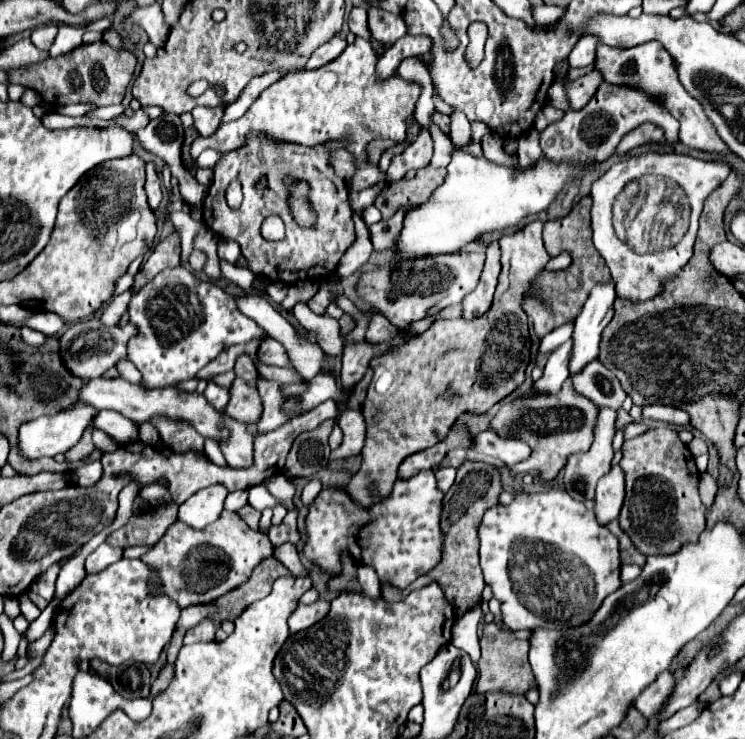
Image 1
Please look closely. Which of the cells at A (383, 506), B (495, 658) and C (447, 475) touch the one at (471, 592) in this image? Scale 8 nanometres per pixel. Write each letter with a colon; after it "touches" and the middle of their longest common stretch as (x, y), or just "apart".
A: touches (441, 552)
B: apart
C: touches (453, 482)

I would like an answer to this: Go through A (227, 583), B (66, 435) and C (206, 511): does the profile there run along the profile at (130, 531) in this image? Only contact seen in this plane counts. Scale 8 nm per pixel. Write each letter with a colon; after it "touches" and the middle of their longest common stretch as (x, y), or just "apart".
A: touches (163, 534)
B: apart
C: touches (177, 512)

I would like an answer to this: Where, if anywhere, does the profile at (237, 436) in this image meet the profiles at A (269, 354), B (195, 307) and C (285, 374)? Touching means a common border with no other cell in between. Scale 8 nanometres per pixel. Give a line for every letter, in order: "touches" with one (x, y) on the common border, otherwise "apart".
A: apart
B: apart
C: apart

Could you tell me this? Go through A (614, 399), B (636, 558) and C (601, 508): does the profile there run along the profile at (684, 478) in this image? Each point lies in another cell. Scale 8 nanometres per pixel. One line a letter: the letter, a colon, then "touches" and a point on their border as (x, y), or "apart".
A: apart
B: touches (630, 539)
C: touches (624, 490)

